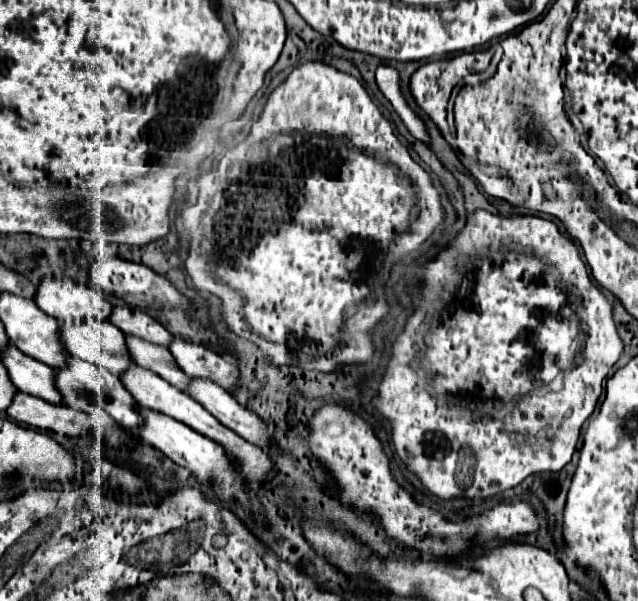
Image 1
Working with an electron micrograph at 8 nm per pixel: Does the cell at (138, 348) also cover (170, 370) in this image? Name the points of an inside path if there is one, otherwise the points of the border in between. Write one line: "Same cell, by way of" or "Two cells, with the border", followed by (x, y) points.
Same cell, by way of (153, 363)

